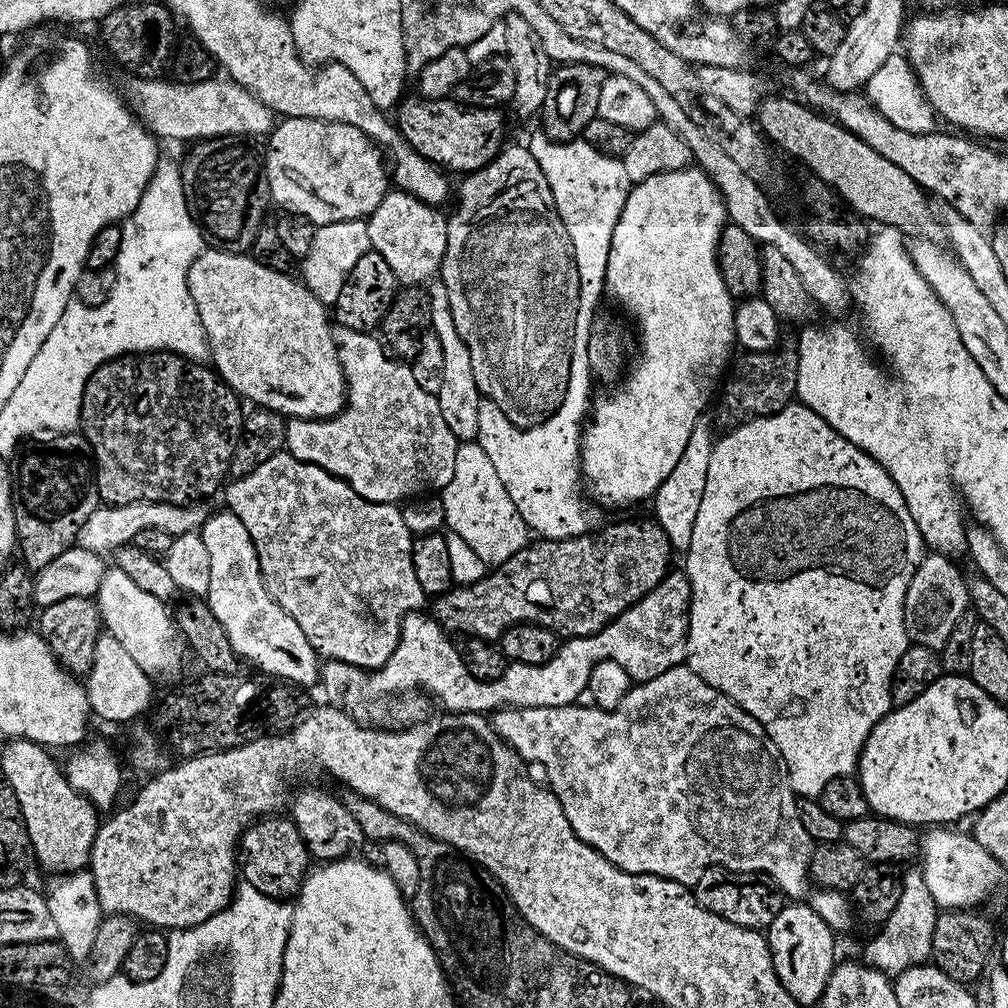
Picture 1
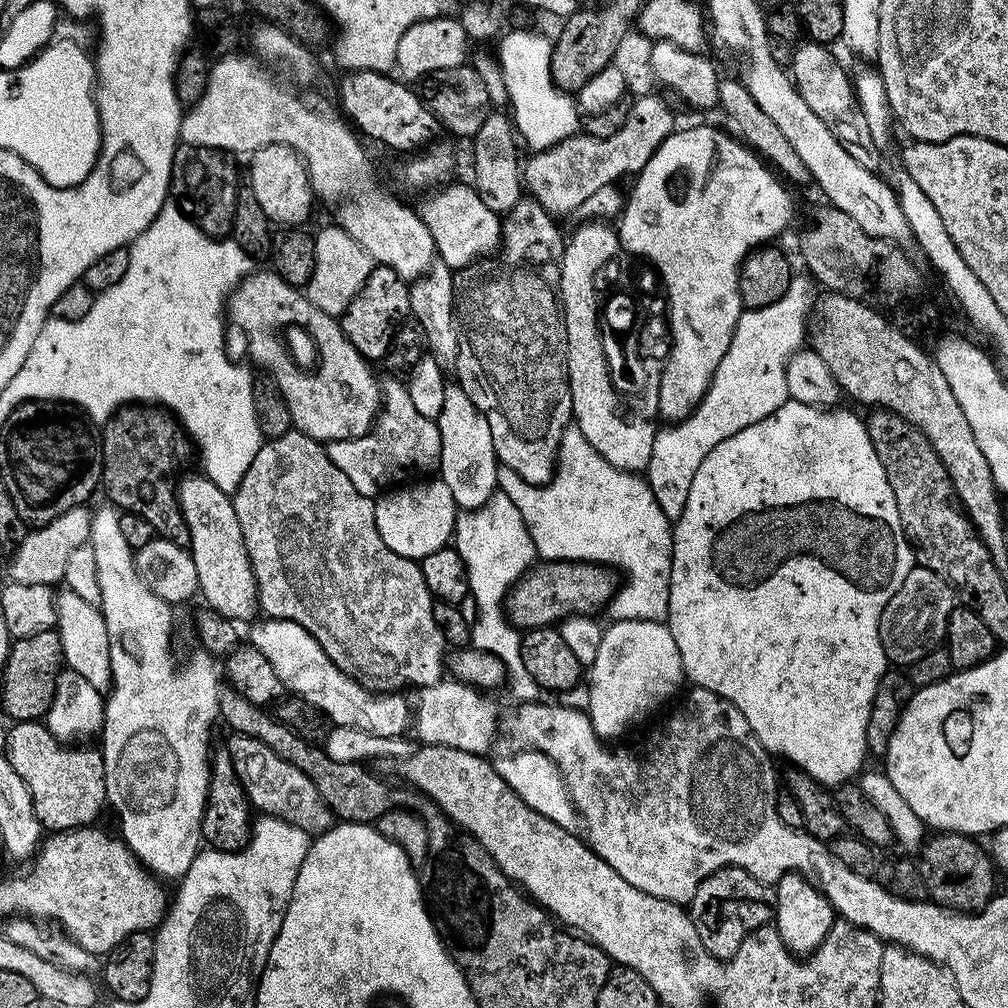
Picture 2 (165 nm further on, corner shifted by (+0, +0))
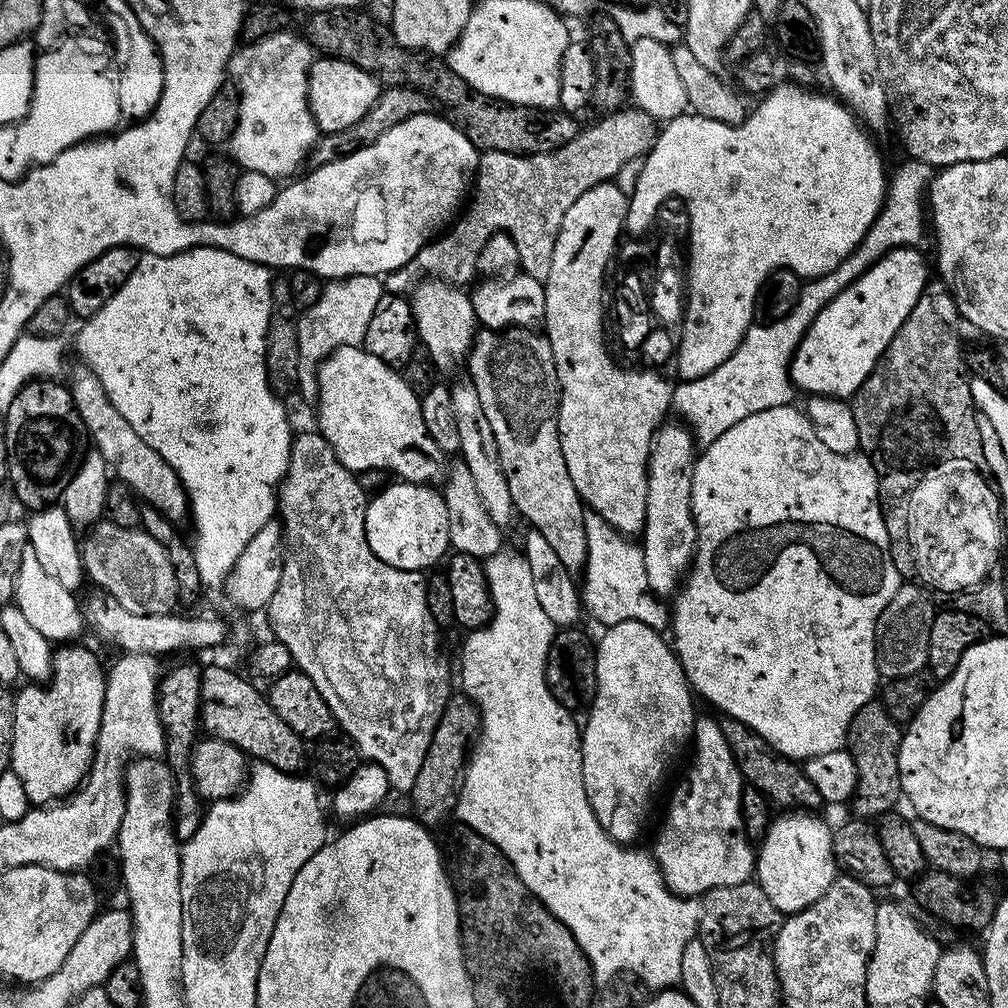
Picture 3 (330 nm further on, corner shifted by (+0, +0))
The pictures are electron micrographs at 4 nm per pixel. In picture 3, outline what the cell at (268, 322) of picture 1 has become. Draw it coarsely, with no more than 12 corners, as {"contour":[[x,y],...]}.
{"contour":[[362,346],[316,369],[320,435],[354,474],[436,486],[420,396]]}

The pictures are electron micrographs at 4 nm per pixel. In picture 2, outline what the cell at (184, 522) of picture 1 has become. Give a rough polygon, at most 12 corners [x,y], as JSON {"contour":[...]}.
{"contour":[[87,505],[24,535],[9,557],[20,585],[59,585],[92,526]]}

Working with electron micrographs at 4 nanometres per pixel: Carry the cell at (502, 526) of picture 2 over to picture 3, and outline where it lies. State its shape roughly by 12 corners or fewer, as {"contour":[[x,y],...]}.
{"contour":[[523,551],[460,648],[480,734],[454,809],[597,985],[680,983],[700,900],[611,838],[554,698]]}

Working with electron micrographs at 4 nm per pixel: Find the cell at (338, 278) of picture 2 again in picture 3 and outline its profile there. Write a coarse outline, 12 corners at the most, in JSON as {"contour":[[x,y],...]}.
{"contour":[[329,280],[298,316],[296,388],[318,394],[316,369],[363,345],[386,284]]}

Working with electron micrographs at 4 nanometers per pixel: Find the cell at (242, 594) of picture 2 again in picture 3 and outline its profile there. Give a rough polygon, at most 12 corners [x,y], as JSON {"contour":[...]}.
{"contour":[[87,366],[72,401],[91,447],[147,507],[189,515],[180,475],[118,414]]}

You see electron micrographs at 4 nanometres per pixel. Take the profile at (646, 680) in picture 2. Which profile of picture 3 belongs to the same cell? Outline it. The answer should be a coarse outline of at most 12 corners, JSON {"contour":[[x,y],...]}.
{"contour":[[633,619],[595,645],[583,785],[630,844],[694,696],[675,649]]}

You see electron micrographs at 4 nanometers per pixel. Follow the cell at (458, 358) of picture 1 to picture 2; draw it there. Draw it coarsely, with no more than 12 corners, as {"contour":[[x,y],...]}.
{"contour":[[445,383],[439,479],[457,509],[498,488],[490,422]]}

